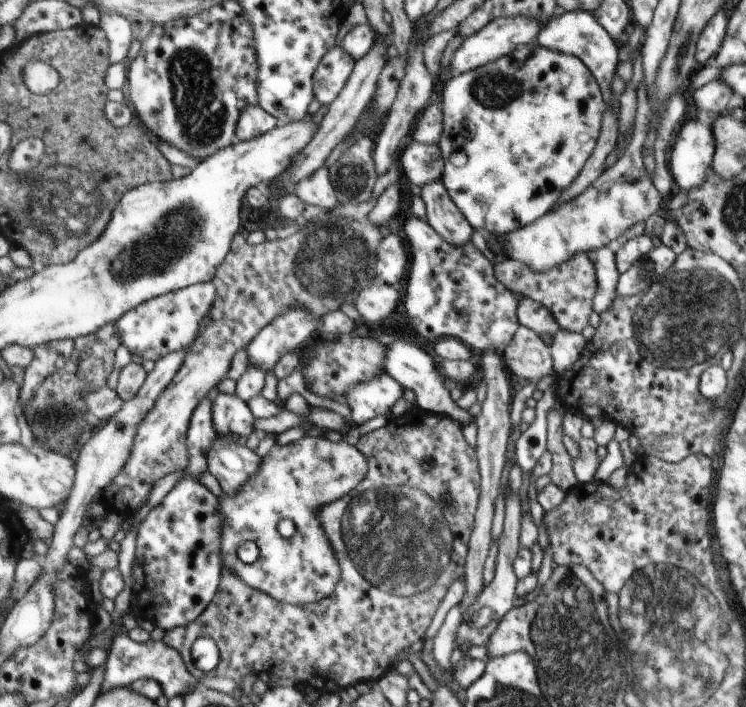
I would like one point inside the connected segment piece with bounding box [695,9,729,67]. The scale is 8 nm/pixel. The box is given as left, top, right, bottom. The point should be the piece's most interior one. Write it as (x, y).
(715, 31)

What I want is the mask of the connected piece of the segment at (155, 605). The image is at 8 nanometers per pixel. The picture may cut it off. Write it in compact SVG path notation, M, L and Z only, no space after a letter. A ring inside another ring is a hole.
M206 397L193 416L189 430L192 460L185 477L140 524L138 532L131 607L140 608L134 610L140 622L159 626L166 632L190 627L210 610L224 578L223 538L227 516L221 509L221 498L201 478L209 471L209 454L219 439L213 404L214 400Z

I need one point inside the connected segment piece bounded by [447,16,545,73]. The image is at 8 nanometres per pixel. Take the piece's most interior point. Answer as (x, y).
(500, 38)

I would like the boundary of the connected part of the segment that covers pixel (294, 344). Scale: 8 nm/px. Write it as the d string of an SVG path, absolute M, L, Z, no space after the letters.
M307 308L279 316L246 348L250 364L273 371L286 354L302 352L310 334L319 327L320 319L315 319Z

